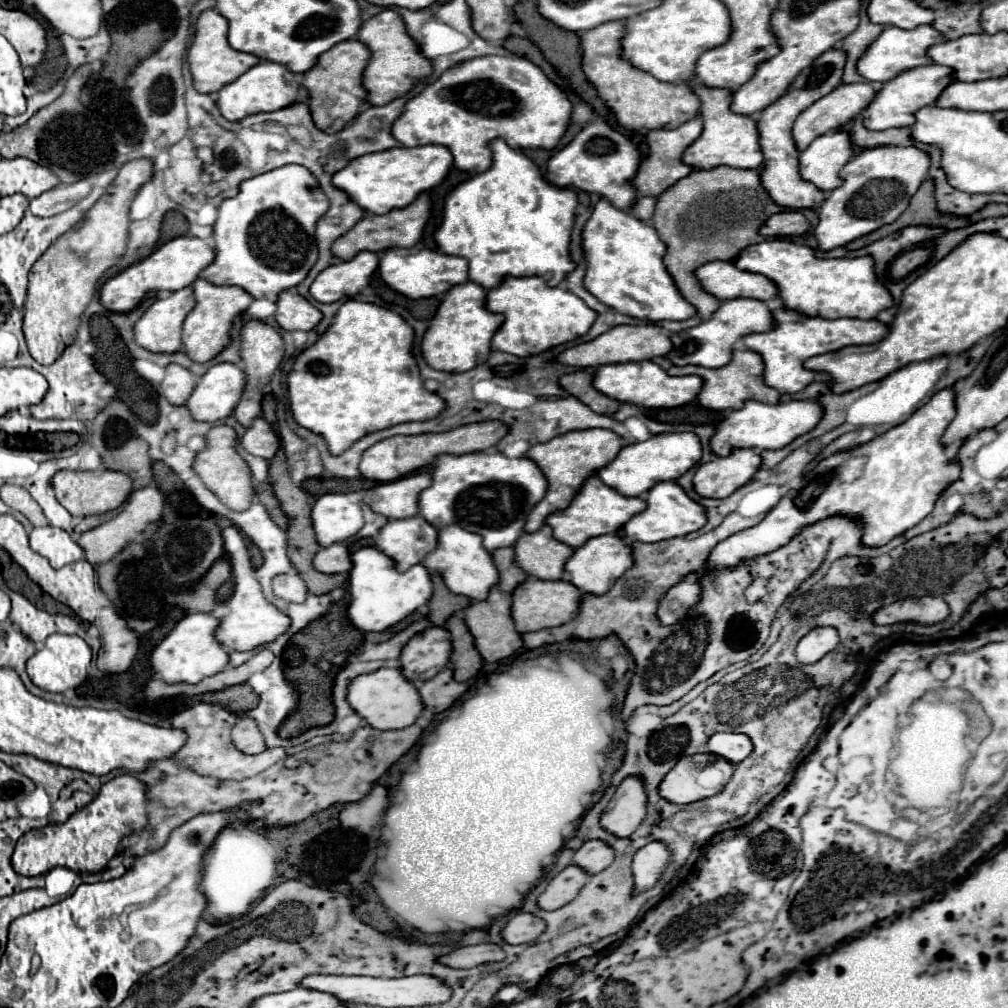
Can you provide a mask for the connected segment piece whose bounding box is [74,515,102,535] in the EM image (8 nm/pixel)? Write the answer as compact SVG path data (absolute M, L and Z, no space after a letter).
M98 515L84 517L84 519L80 519L80 521L78 521L78 525L74 527L74 533L76 533L76 535L80 535L80 533L84 533L84 531L88 531L88 529L96 527L96 525L100 525L100 523L102 523L102 517L98 517Z

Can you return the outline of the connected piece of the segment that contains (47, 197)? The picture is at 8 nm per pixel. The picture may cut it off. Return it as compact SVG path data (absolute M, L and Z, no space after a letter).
M78 181L78 183L72 183L70 187L54 187L46 193L42 193L40 197L32 199L30 201L30 211L36 215L36 217L50 217L50 215L56 215L56 213L62 213L70 207L74 207L78 201L82 201L88 193L90 193L92 185L88 181Z

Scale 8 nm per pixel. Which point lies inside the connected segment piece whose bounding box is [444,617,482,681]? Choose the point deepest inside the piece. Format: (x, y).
(466, 660)

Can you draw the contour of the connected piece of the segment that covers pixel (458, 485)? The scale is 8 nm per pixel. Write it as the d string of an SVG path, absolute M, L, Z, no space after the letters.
M478 451L468 455L438 455L430 469L432 483L418 495L418 509L420 515L434 527L446 527L446 525L460 525L466 531L478 533L482 537L482 545L488 551L500 549L500 547L512 547L516 539L524 531L524 523L532 507L546 495L546 477L538 469L538 465L532 459L520 457L520 459L508 459L498 451Z

